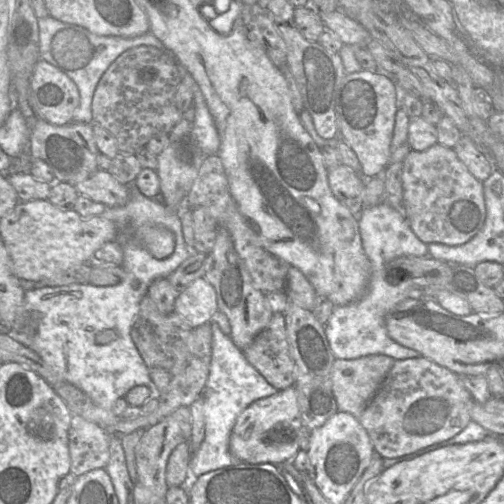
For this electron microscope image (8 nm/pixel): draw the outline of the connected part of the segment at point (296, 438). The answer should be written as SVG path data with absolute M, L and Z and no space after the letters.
M294 387L258 399L237 417L229 440L230 453L243 463L282 464L293 459L300 450L307 450L308 430L304 428Z

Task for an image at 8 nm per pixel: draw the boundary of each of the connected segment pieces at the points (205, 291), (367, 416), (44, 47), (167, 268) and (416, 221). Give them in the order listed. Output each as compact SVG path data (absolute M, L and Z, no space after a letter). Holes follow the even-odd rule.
M203 277L195 280L177 295L175 312L194 328L210 323L218 312L214 287Z
M418 356L395 361L358 420L367 431L375 453L383 458L402 457L448 440L461 432L472 420L469 414L471 400L471 395L461 384L456 373L424 356Z
M52 17L38 19L39 28L39 57L40 59L55 66L77 85L80 93L80 103L76 108L73 121L74 123L93 123L92 99L96 87L109 68L109 66L125 51L138 46L151 46L158 48L172 59L177 65L175 56L166 49L163 43L151 32L137 37L117 37L99 36L91 33L87 29L59 21Z
M134 185L130 186L128 202L120 207L109 208L106 214L117 228L115 241L119 242L124 252L122 266L126 270L125 279L113 286L95 286L86 283L28 289L25 291L25 303L30 326L19 333L11 334L18 342L35 351L59 376L82 390L96 405L108 411L112 411L115 402L125 397L135 386L147 386L153 397L160 397L161 393L151 380L150 369L131 338L131 329L138 317L140 302L147 295L150 284L156 279L168 278L194 252L193 247L185 243L178 213L169 209L161 199L146 197ZM149 226L162 227L174 234L175 249L169 257L155 258L135 236L135 230Z
M439 143L424 151L411 150L402 162L403 207L414 234L425 244L448 246L468 242L486 219L484 186L459 160L453 148Z

